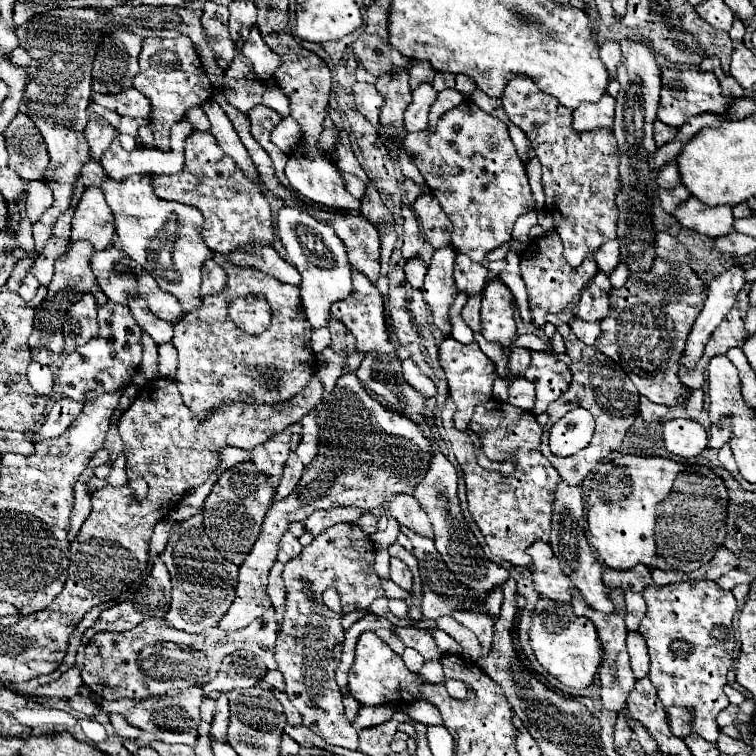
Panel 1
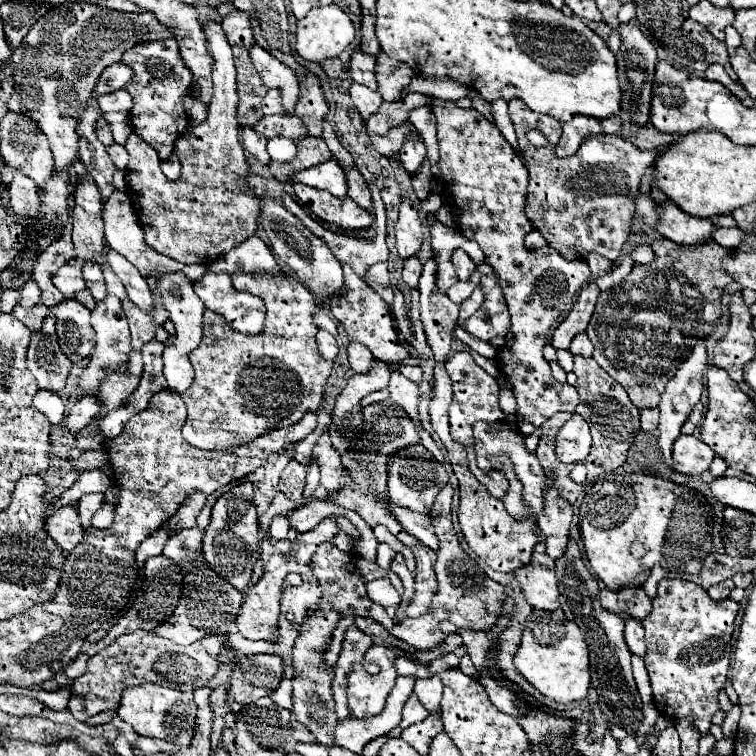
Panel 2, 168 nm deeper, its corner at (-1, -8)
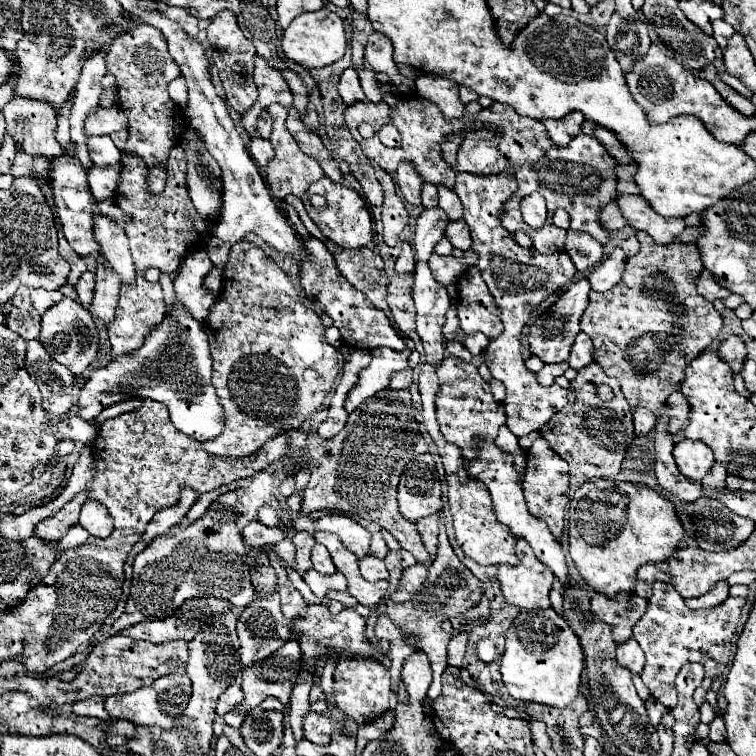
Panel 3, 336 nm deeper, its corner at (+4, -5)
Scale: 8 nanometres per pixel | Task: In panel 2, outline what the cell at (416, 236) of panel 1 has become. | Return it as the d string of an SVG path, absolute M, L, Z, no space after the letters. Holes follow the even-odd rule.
M411 201L401 203L399 207L399 221L395 225L395 239L401 259L409 259L417 255L423 243L423 225L417 213L417 207L413 207Z

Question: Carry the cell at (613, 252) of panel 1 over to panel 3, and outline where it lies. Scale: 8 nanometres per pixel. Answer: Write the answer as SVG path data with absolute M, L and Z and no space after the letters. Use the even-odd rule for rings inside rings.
M568 230L564 251L570 254L574 266L580 272L594 268L603 256L603 246L590 234L584 234L582 231Z

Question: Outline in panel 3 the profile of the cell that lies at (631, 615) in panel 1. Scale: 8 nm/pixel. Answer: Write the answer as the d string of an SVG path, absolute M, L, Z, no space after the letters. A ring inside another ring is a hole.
M630 638L628 642L624 642L622 646L616 648L616 662L618 662L618 666L628 668L632 674L642 672L644 654L642 654L642 648L638 646L638 642L634 642L634 638Z

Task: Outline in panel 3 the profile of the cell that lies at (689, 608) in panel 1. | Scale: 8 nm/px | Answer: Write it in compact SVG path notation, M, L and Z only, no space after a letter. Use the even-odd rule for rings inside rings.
M662 582L654 584L652 598L648 600L648 610L634 626L634 638L646 654L646 666L640 674L644 684L648 686L650 694L660 700L666 708L676 706L676 688L674 678L680 666L688 662L700 662L706 670L702 684L694 692L694 702L700 706L706 700L706 692L712 686L712 680L718 678L726 662L730 662L732 640L736 634L736 626L740 620L740 612L746 604L746 598L730 596L722 604L708 608L708 610L688 610L684 598L674 590L674 586L666 586Z

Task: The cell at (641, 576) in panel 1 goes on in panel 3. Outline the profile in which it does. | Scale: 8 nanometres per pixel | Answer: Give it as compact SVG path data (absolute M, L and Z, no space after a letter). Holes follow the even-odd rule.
M594 592L590 598L594 618L612 626L612 638L616 644L624 644L632 636L632 628L646 612L646 606L648 602L634 592L620 592L612 600Z

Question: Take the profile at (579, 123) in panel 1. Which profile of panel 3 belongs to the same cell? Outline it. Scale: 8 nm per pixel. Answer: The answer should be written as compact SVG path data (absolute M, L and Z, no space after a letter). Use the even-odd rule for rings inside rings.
M570 112L566 114L564 118L560 120L546 120L544 126L546 126L546 132L548 136L560 144L560 146L566 146L576 134L580 134L580 124L584 122L584 116L582 112Z

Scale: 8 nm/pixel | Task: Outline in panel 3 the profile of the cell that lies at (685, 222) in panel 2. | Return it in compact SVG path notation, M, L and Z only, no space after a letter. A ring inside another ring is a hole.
M618 194L616 204L628 226L650 234L658 244L670 244L674 236L686 228L682 218L662 218L660 214L654 214L640 196Z

